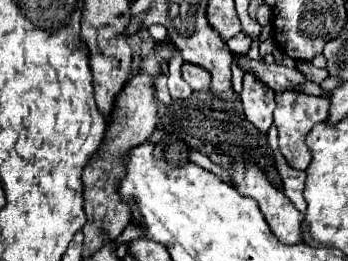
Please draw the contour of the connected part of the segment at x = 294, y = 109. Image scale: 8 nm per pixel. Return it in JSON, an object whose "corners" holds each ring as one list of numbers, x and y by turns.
{"corners":[[283,91,283,93,277,93,275,101,277,101,275,125,279,129,279,149,293,169,303,171,311,163,311,151,307,149,305,137,313,129,315,123,329,117,329,107,331,107,329,97,315,97,315,95,307,95,299,91]]}

